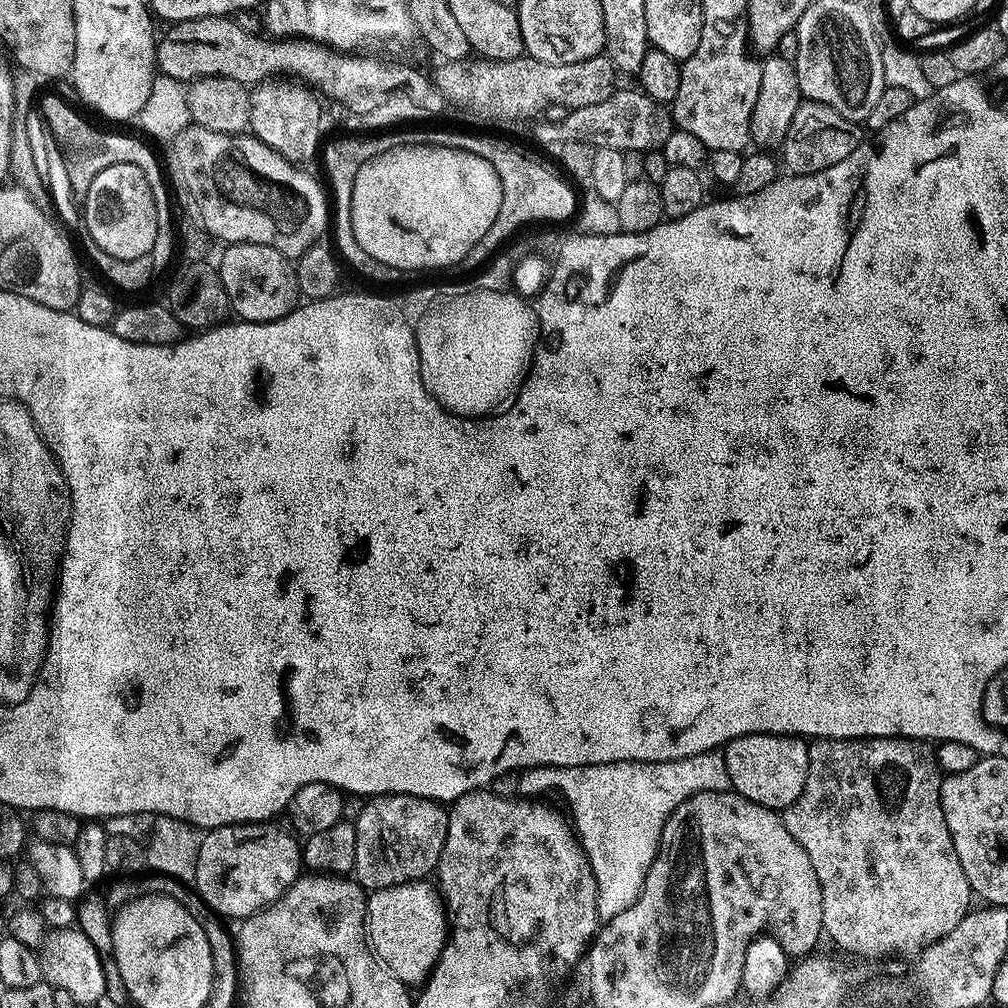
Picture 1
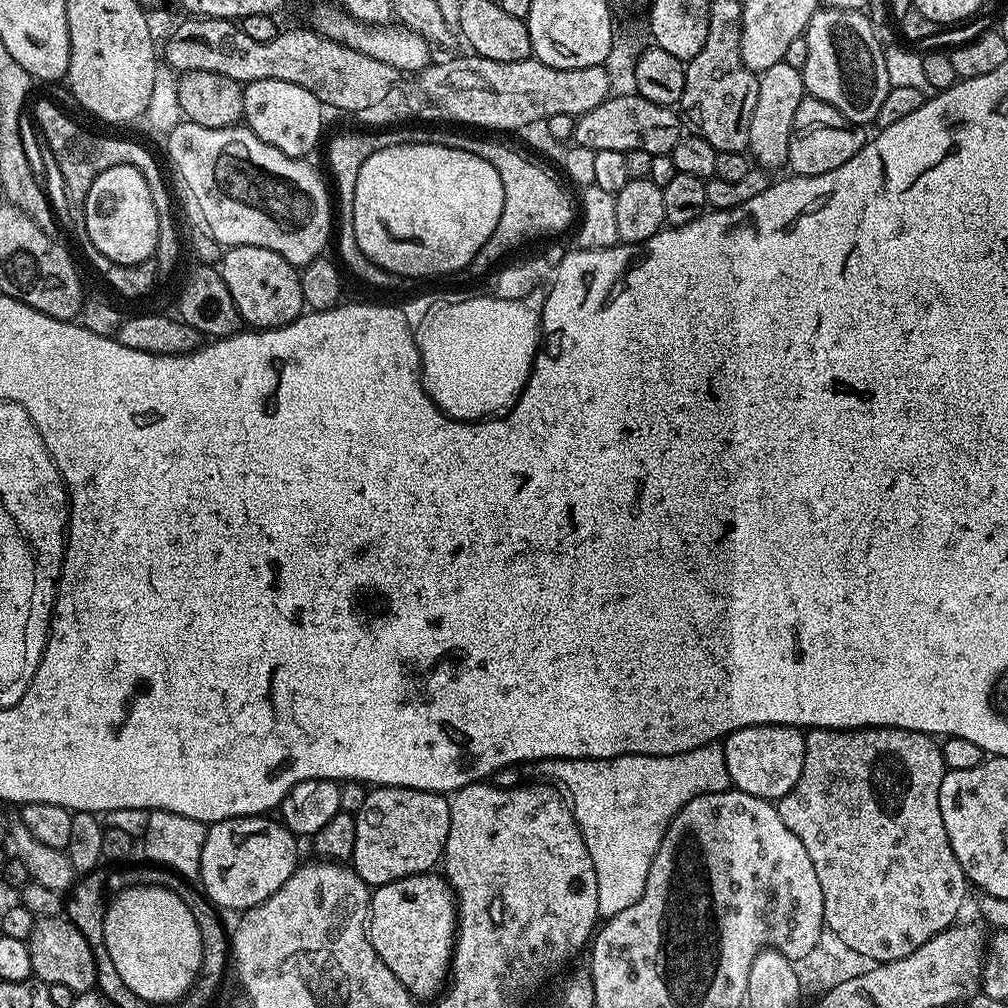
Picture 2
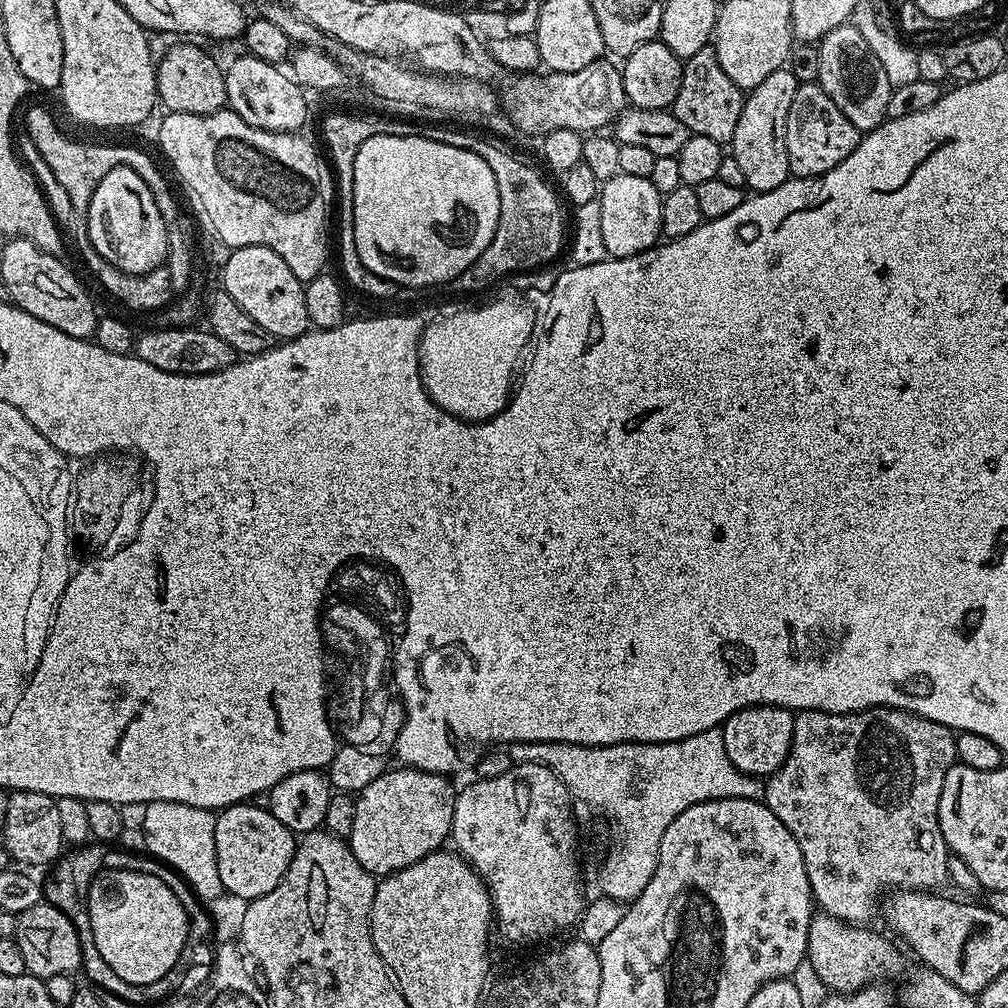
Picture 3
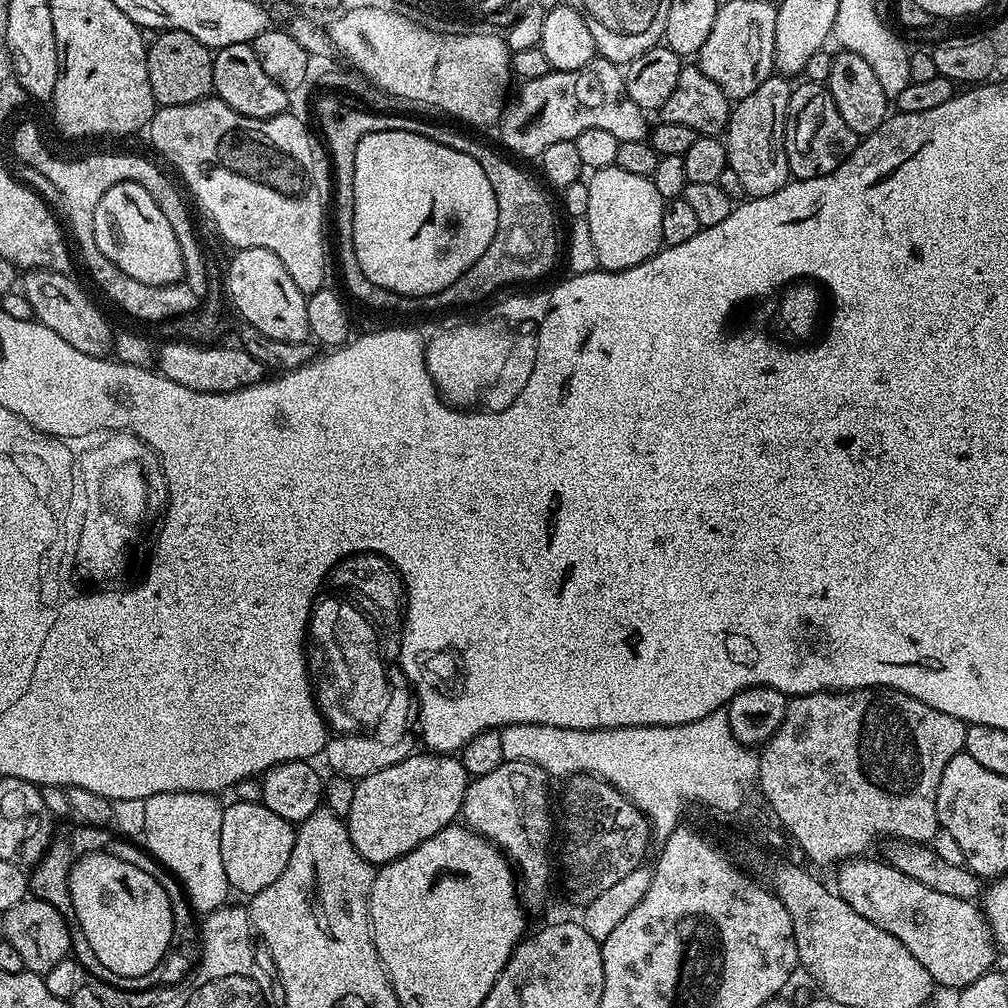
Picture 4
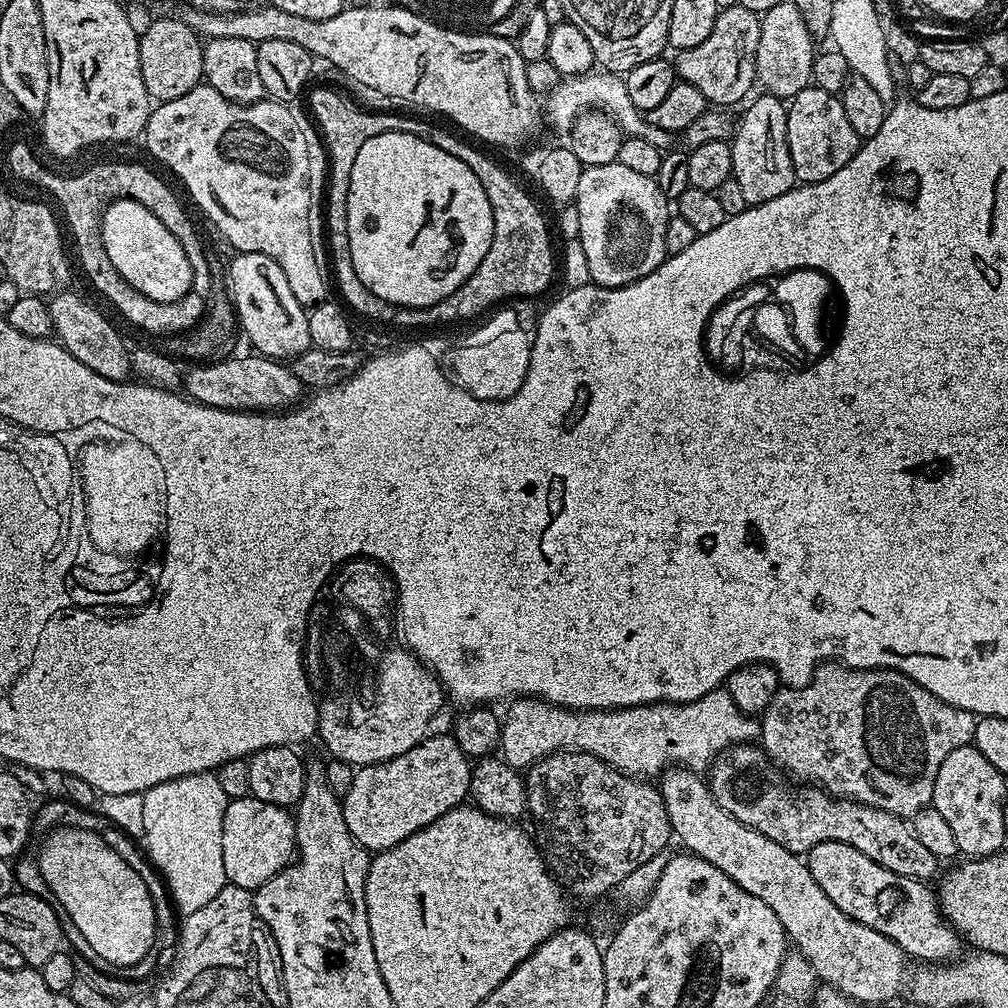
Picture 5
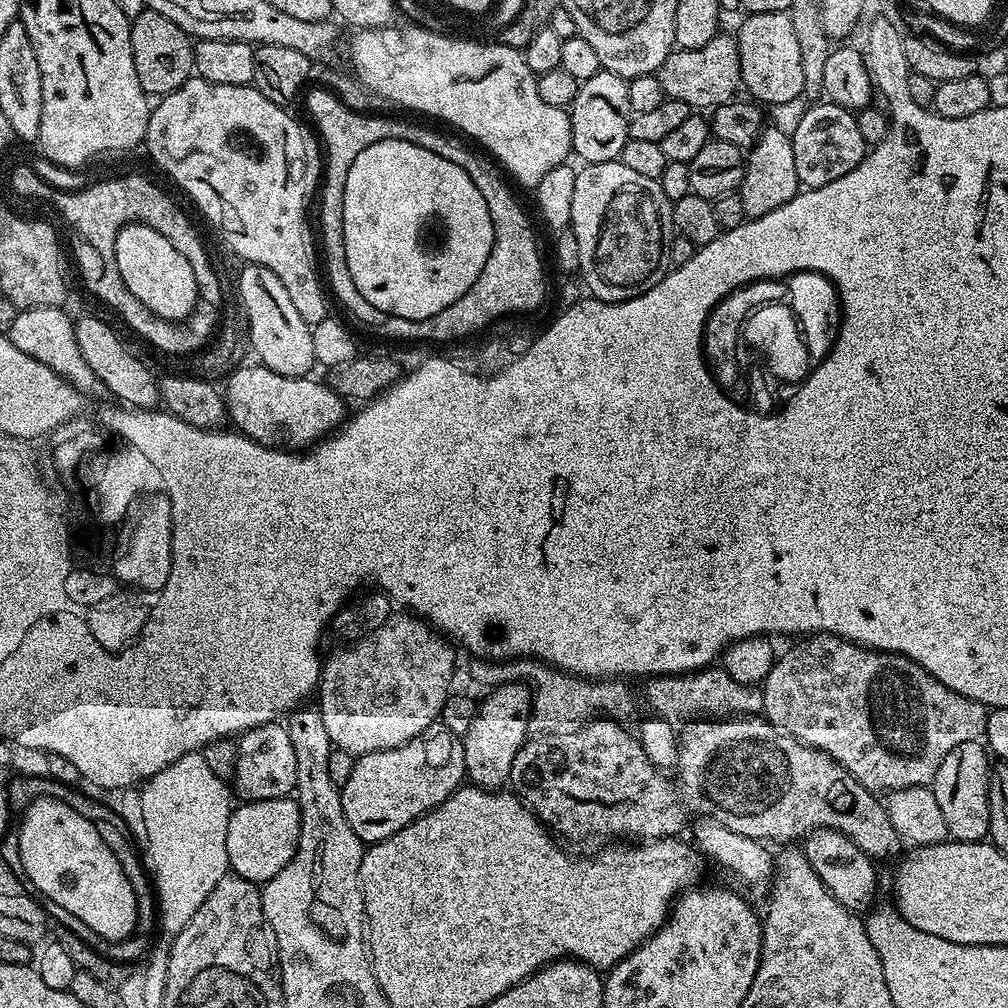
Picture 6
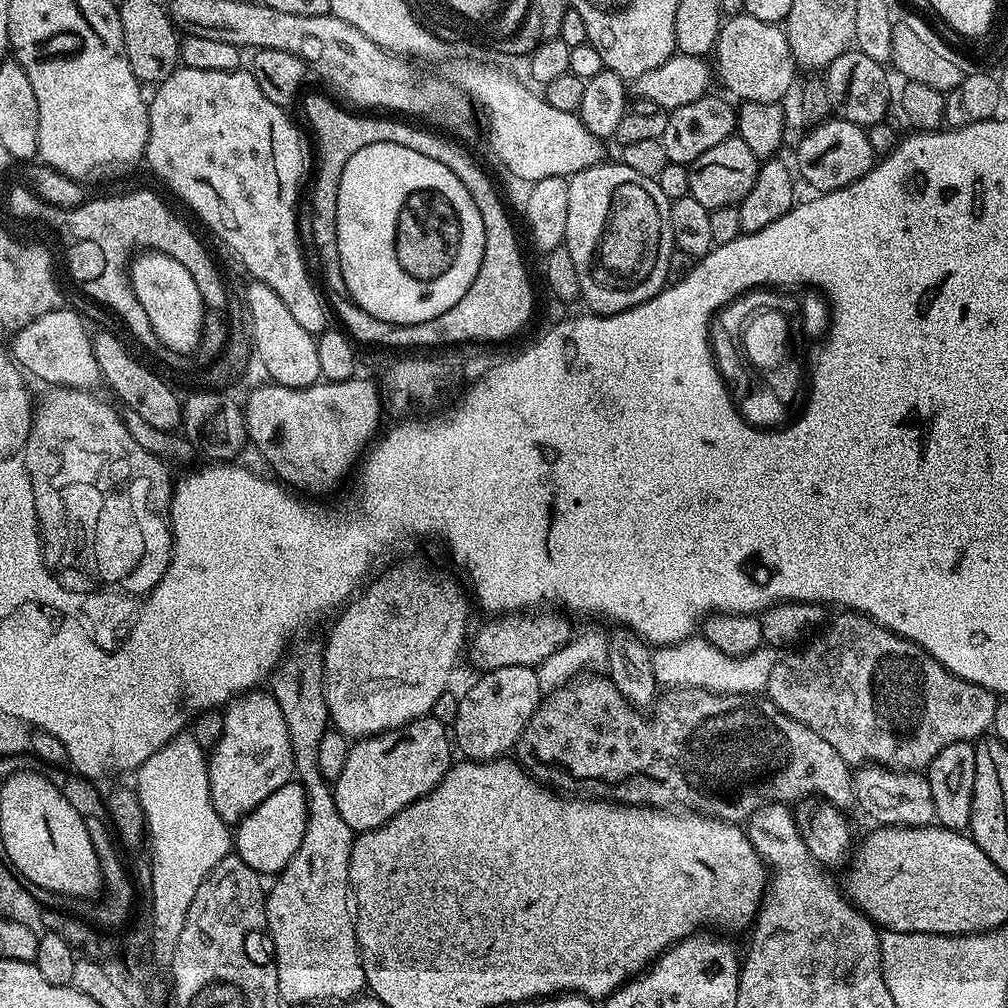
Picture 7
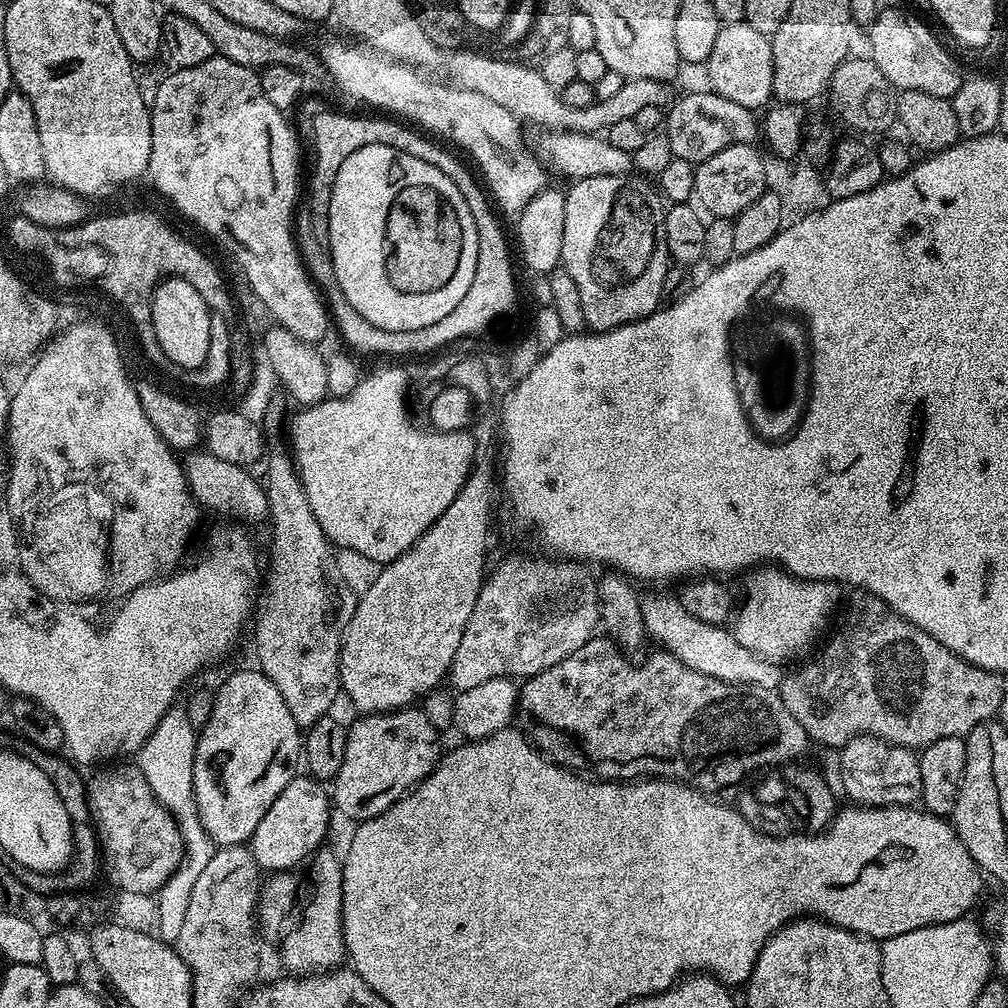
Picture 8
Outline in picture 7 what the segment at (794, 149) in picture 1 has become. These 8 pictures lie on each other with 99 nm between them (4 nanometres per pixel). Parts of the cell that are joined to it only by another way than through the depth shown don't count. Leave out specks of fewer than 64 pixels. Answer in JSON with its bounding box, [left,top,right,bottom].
[796,118,877,194]

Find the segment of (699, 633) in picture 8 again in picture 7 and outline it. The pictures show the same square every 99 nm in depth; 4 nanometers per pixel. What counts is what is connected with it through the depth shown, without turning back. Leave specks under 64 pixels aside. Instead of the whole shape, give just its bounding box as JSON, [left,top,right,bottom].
[653,638,778,696]

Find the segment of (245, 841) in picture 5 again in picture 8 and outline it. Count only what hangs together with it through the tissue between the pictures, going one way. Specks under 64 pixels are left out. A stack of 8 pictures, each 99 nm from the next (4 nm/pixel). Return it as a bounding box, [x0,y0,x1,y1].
[250,774,334,874]

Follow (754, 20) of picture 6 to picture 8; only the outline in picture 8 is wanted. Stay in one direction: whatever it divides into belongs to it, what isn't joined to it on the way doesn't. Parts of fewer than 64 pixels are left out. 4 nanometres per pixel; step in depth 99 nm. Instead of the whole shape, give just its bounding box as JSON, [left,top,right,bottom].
[707,23,775,110]

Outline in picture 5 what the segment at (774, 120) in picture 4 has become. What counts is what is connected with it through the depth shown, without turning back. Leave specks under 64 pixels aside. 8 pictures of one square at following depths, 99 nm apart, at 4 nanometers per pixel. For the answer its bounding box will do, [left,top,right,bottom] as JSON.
[730,94,797,206]

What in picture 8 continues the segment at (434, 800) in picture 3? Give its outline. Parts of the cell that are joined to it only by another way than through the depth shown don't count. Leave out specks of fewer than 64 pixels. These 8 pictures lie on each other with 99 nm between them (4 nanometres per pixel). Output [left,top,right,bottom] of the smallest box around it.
[330,706,442,822]

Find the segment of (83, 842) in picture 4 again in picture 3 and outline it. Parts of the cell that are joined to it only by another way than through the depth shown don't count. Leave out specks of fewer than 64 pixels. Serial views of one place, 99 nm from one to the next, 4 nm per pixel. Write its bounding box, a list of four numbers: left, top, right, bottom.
[42,848,126,998]

